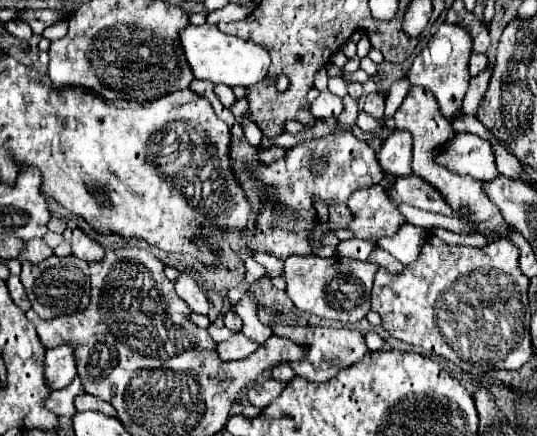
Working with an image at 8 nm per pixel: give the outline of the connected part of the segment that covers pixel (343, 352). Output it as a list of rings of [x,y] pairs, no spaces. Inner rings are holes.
[[[271,323],[273,335],[279,337],[287,337],[291,341],[297,341],[297,345],[305,345],[307,353],[301,361],[293,361],[291,369],[299,375],[305,377],[309,381],[329,381],[331,377],[335,377],[337,371],[347,369],[351,365],[355,365],[357,361],[361,361],[361,357],[367,353],[363,335],[359,331],[351,331],[351,329],[329,329],[329,327],[291,327],[291,325],[283,325],[283,323]]]

